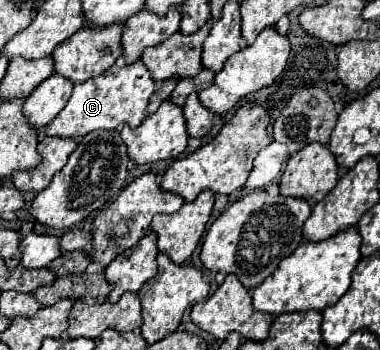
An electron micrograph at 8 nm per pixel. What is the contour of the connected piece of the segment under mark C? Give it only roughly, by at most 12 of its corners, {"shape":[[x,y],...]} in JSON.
{"shape":[[139,60],[73,86],[45,134],[137,128],[155,84]]}

